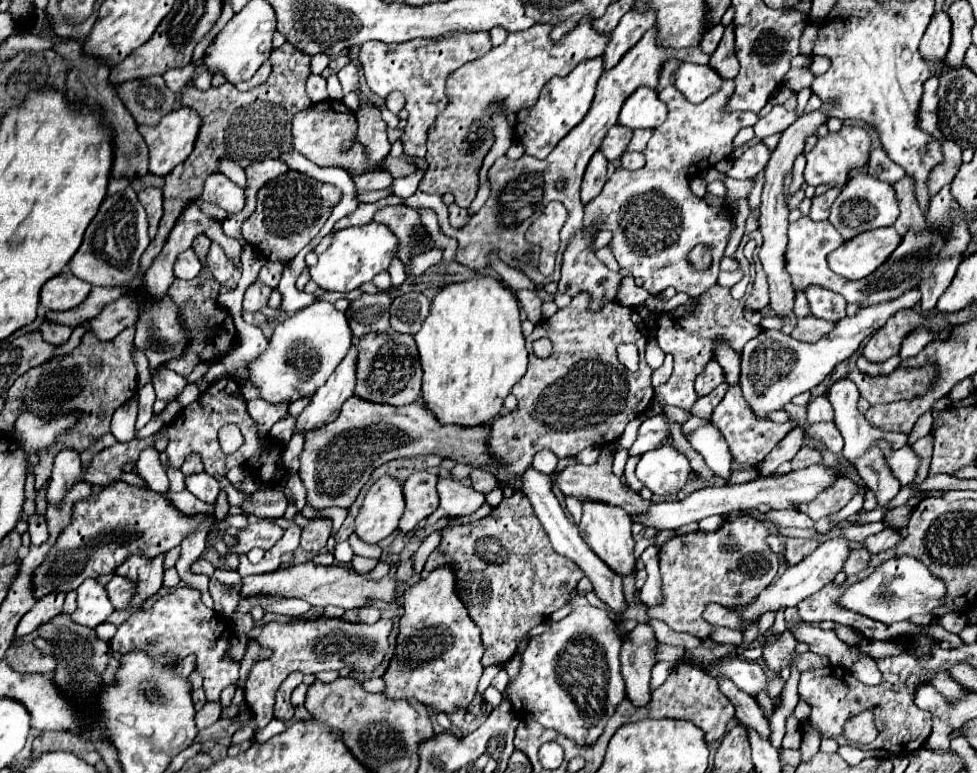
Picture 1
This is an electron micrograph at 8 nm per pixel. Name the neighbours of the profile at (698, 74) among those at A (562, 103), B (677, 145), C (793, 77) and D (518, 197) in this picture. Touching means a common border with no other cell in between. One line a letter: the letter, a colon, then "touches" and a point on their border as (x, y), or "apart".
A: apart
B: touches (701, 101)
C: apart
D: touches (695, 63)

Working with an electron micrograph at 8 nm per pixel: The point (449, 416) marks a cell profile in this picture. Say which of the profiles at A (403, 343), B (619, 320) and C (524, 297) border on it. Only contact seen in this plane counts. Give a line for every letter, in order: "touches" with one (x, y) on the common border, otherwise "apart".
A: touches (420, 363)
B: touches (527, 365)
C: touches (518, 302)

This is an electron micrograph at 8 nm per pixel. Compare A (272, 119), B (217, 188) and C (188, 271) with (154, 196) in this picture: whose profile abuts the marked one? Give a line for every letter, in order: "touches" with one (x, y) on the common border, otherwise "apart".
A: touches (162, 214)
B: apart
C: apart

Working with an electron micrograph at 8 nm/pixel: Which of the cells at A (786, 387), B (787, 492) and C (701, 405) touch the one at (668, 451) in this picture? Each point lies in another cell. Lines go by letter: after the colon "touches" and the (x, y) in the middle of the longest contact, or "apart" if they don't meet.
A: apart
B: touches (666, 497)
C: apart

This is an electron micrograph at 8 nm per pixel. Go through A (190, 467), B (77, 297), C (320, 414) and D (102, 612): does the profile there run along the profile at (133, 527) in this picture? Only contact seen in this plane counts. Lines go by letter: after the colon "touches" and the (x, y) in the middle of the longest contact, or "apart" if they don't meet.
A: apart
B: apart
C: apart
D: touches (85, 580)

